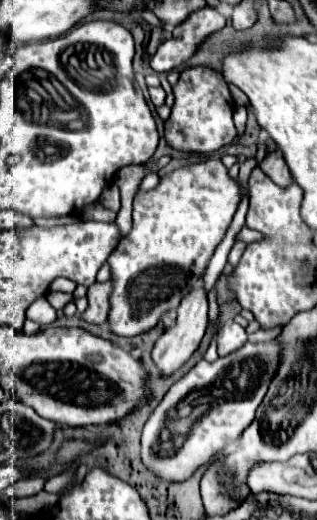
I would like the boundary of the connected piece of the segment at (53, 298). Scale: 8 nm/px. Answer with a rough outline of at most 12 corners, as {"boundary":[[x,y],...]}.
{"boundary":[[50,292],[47,299],[56,310],[73,300],[73,295]]}

